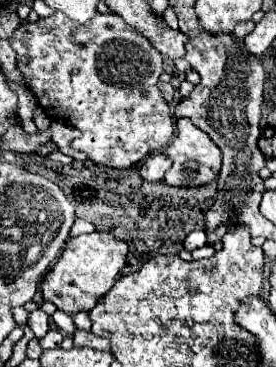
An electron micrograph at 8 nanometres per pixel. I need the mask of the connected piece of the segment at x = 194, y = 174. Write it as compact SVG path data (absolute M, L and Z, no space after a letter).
M185 117L177 119L177 133L165 149L165 155L173 161L173 167L165 173L165 185L169 187L197 187L213 183L221 169L221 151L217 151L217 145Z

